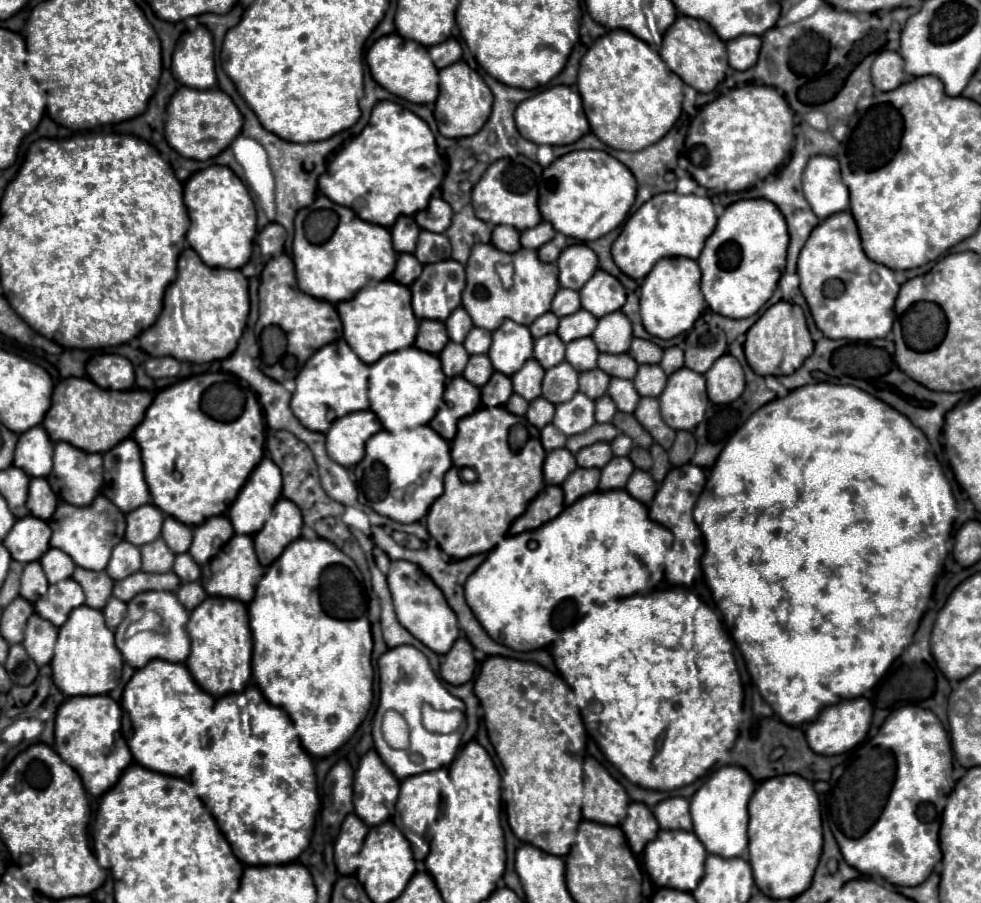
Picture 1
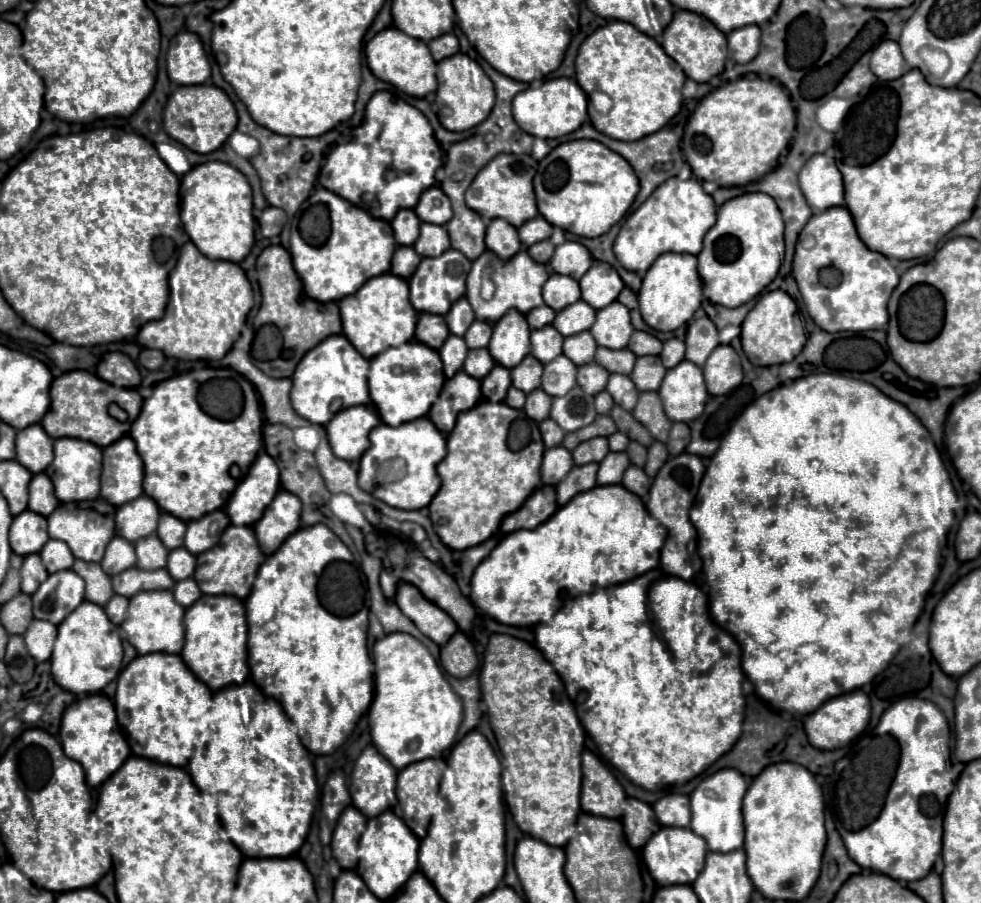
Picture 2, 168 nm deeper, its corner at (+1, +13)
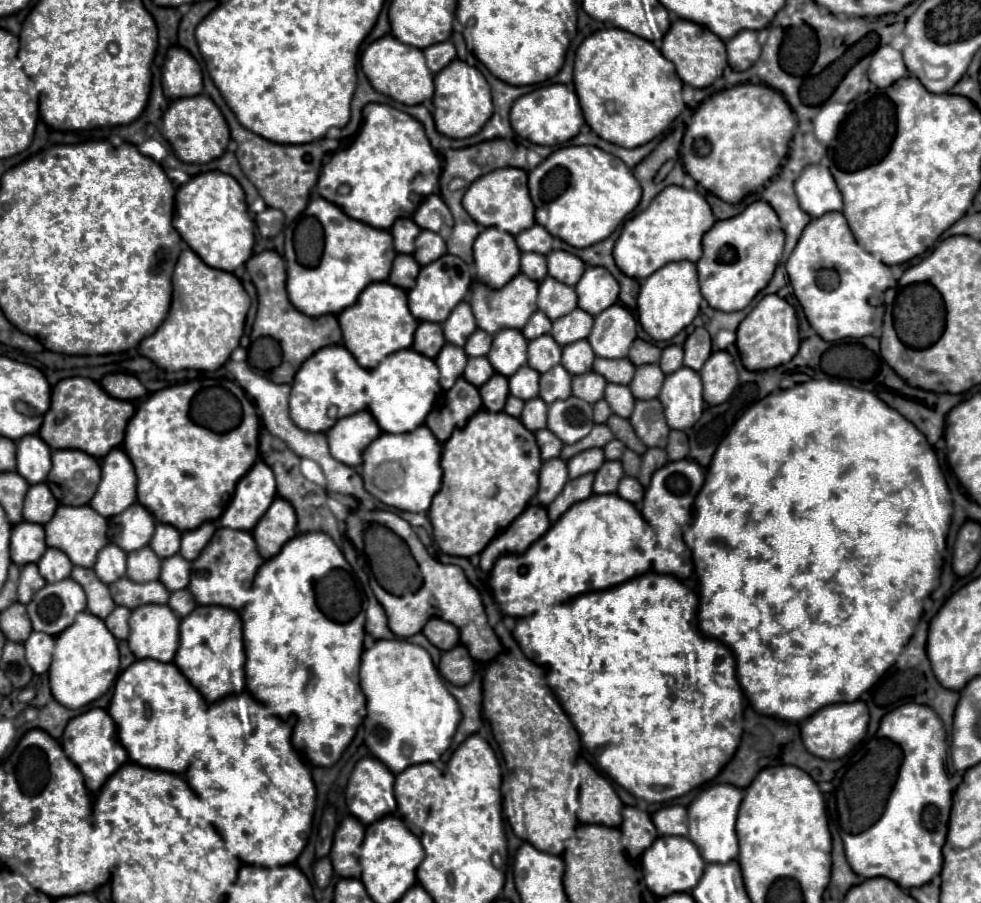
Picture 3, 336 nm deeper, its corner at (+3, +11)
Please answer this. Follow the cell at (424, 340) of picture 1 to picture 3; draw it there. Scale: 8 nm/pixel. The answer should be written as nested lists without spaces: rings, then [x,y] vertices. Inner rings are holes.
[[[422,321],[414,333],[414,345],[412,347],[414,347],[414,351],[434,359],[444,343],[446,343],[446,339],[444,339],[440,323]]]

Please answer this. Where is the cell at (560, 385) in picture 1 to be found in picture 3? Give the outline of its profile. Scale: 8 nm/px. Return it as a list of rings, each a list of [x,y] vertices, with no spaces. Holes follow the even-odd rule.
[[[556,365],[540,375],[540,397],[546,403],[554,403],[570,395],[572,395],[572,375],[562,365]]]

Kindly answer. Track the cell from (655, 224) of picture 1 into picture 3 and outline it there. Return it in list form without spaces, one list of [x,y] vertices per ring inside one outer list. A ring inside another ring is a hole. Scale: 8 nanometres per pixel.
[[[668,185],[652,199],[648,209],[624,223],[614,245],[614,261],[618,269],[632,279],[646,279],[670,261],[688,259],[696,263],[702,257],[702,237],[714,221],[708,201],[696,189]]]

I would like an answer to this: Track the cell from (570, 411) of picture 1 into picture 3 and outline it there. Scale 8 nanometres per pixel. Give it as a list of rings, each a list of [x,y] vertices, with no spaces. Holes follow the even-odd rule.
[[[574,395],[554,401],[548,407],[548,427],[562,439],[562,443],[576,443],[594,427],[592,405]]]

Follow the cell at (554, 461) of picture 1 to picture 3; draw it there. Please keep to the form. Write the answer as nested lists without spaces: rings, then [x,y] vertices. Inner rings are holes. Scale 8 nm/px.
[[[548,459],[544,461],[540,469],[540,489],[538,489],[538,499],[540,503],[552,503],[562,487],[568,481],[568,467],[564,459]]]

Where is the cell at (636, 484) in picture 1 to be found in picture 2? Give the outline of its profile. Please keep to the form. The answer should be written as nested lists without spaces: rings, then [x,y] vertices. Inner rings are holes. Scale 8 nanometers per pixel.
[[[630,465],[630,467],[626,469],[624,477],[622,477],[622,485],[624,485],[630,493],[636,493],[638,497],[644,499],[644,497],[648,495],[648,489],[650,489],[652,481],[650,481],[650,477],[648,477],[640,467]]]

